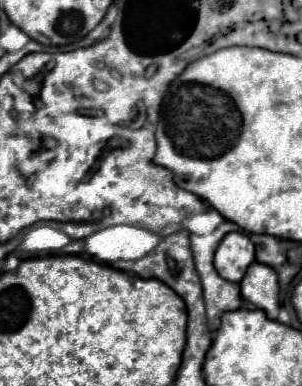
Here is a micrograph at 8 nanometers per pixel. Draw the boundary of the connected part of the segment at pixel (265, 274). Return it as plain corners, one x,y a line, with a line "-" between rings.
252,263
246,277
240,281
242,299
252,307
262,309
270,319
278,317
278,275
272,267
262,263

